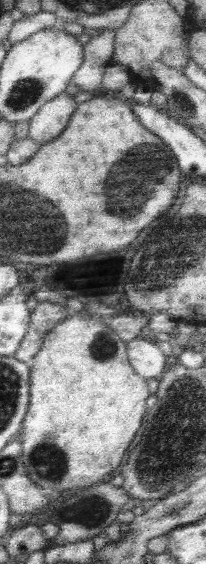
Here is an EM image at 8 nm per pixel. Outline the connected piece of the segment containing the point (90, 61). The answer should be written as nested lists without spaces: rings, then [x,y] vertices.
[[[112,28],[95,29],[85,47],[85,59],[80,69],[73,75],[72,81],[79,91],[94,91],[103,83],[106,67],[112,65],[115,57],[114,30]]]

